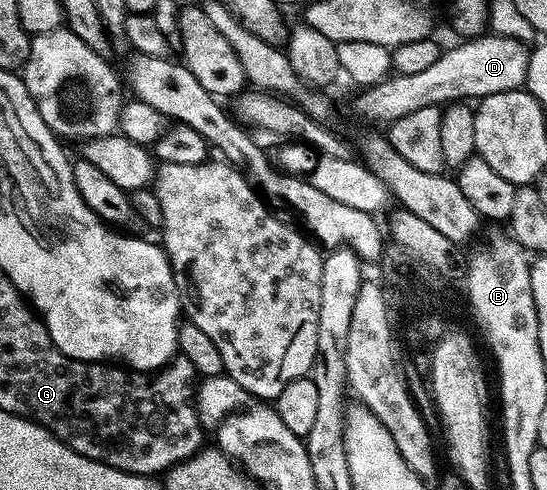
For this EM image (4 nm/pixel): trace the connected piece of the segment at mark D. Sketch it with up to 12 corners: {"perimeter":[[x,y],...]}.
{"perimeter":[[457,41],[416,75],[360,90],[365,121],[522,88],[530,46]]}

